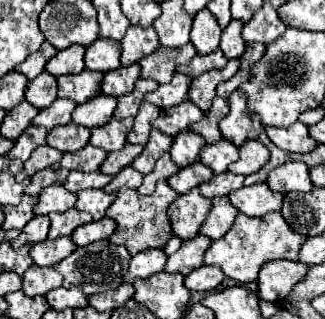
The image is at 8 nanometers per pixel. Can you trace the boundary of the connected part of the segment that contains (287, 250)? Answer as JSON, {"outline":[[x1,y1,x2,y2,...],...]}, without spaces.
{"outline":[[270,212,262,218,250,218,244,214,236,216,236,222,228,230,228,234,216,242,210,244,210,248,204,252,204,264,220,266,222,272,230,278,234,278,240,284,254,282,258,278,258,272,264,262,278,260,280,256,292,256,288,260,298,260,300,246,306,242,306,236,296,234,282,218,280,212]]}

